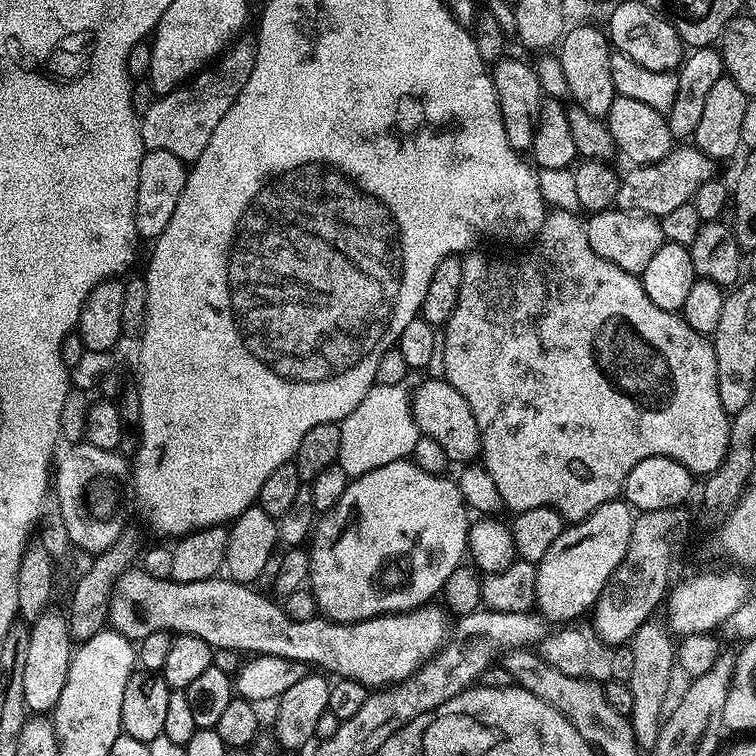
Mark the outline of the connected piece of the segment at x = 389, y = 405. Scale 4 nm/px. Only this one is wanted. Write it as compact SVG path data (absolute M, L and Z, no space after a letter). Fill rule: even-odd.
M375 383L366 398L350 410L345 420L339 421L342 450L338 452L338 462L349 478L370 474L370 470L378 470L378 466L411 457L414 442L418 442L422 433L412 413L413 393L408 387L407 383L394 386Z

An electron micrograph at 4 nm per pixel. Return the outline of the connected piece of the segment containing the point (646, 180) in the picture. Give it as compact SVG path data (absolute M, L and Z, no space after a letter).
M695 146L675 147L671 154L656 164L631 167L631 171L621 177L618 194L615 195L615 207L619 211L635 212L657 218L665 216L675 207L689 203L699 186L713 179L714 168L714 162Z

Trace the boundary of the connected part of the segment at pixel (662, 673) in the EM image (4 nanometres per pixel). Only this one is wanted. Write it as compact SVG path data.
M653 618L638 626L630 641L634 654L634 671L626 682L630 694L634 694L634 710L630 719L636 745L644 754L651 753L652 747L658 742L660 726L664 719L662 702L666 698L666 689L670 686L670 674L676 669L676 644L673 633L658 621L659 619Z

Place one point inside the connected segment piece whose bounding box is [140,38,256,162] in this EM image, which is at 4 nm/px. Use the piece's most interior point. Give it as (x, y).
(181, 122)

